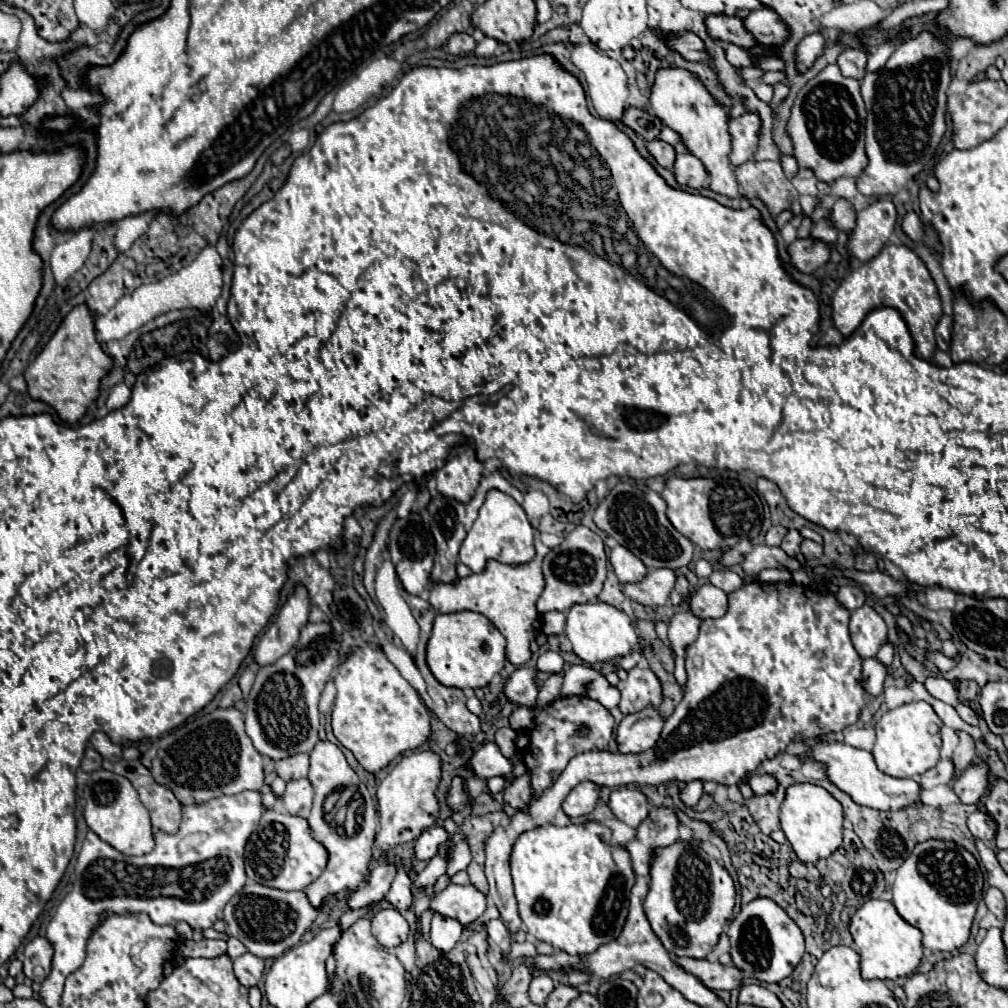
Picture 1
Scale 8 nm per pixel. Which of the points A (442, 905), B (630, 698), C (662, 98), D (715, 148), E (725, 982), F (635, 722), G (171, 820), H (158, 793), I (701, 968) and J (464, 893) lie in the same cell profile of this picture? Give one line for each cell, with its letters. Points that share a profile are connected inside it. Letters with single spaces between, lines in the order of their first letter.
A J
B
C D
E I
F
G H

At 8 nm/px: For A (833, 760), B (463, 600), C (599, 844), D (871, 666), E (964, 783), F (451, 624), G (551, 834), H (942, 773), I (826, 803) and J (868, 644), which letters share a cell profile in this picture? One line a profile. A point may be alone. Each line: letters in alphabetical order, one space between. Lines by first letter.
A
B
C G
D
E
F
H
I
J

